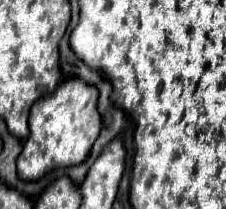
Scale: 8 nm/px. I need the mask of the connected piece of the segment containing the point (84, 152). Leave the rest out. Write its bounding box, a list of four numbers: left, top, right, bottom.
[17,79,101,181]

